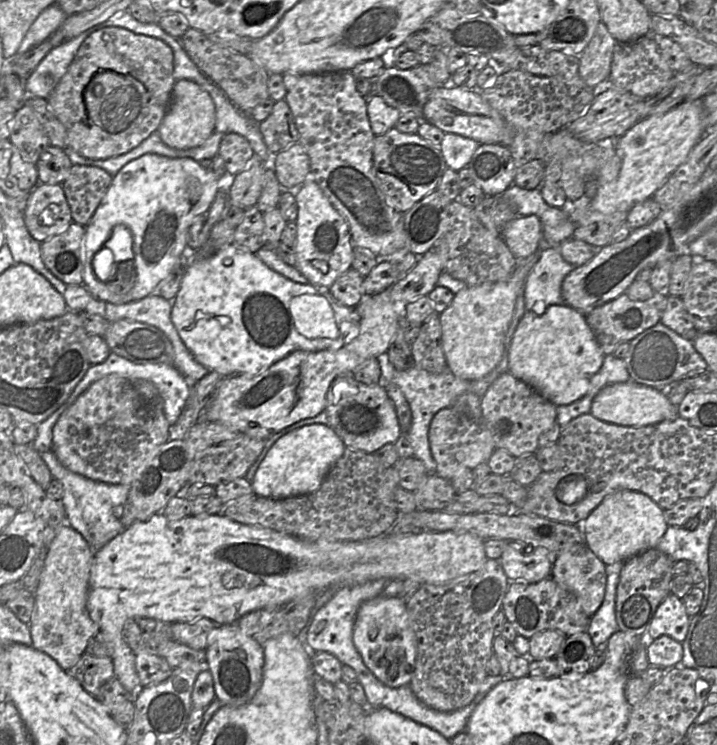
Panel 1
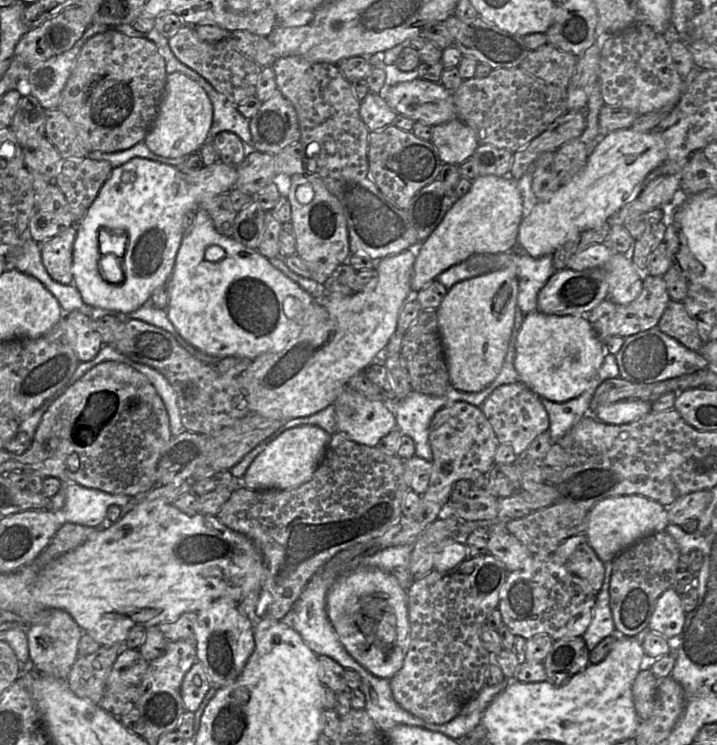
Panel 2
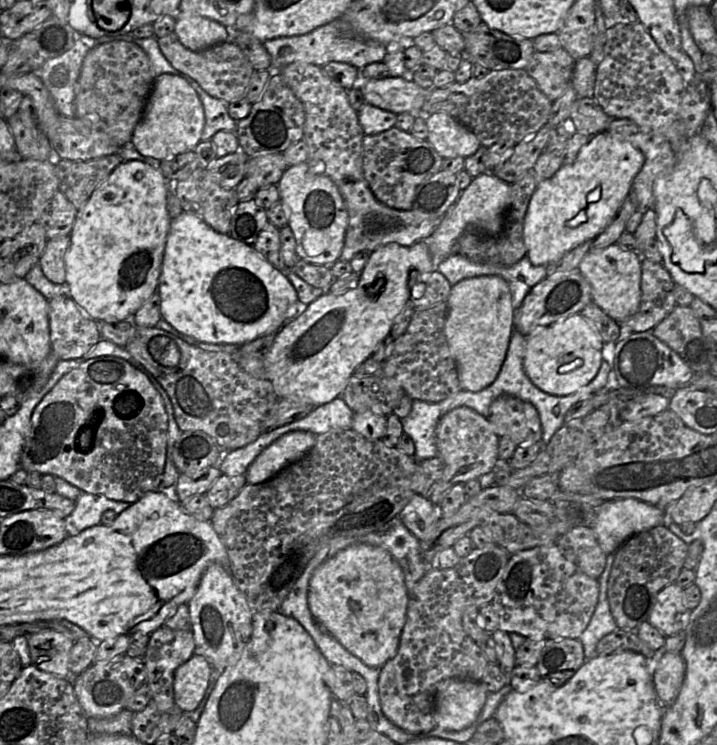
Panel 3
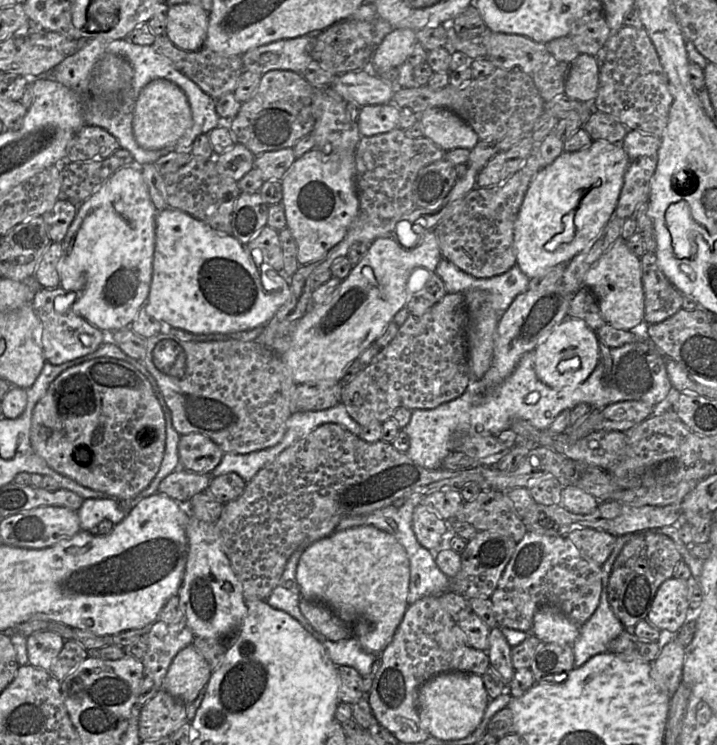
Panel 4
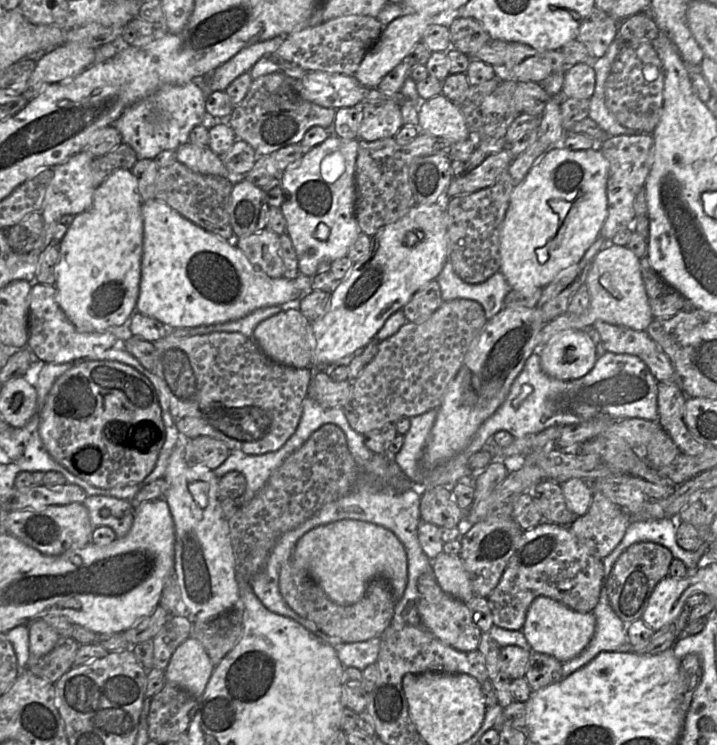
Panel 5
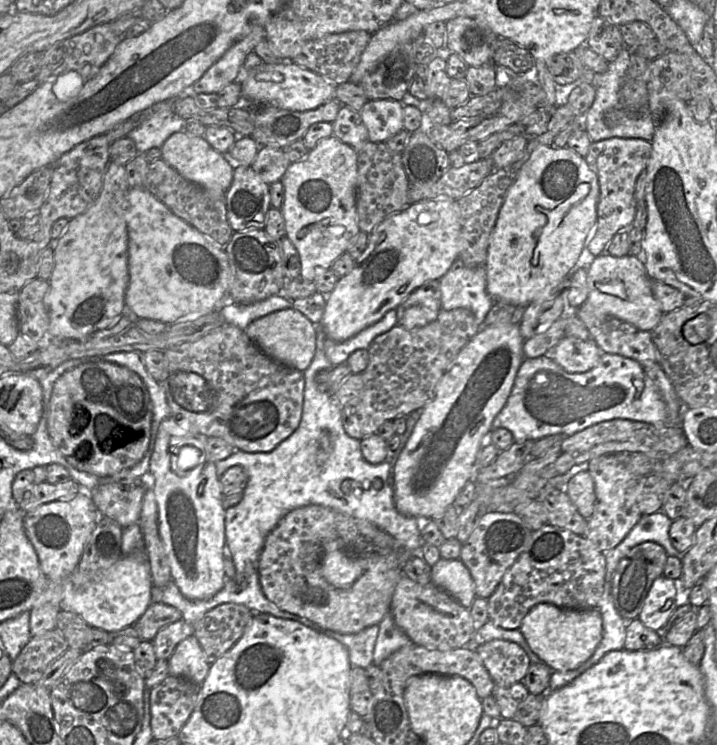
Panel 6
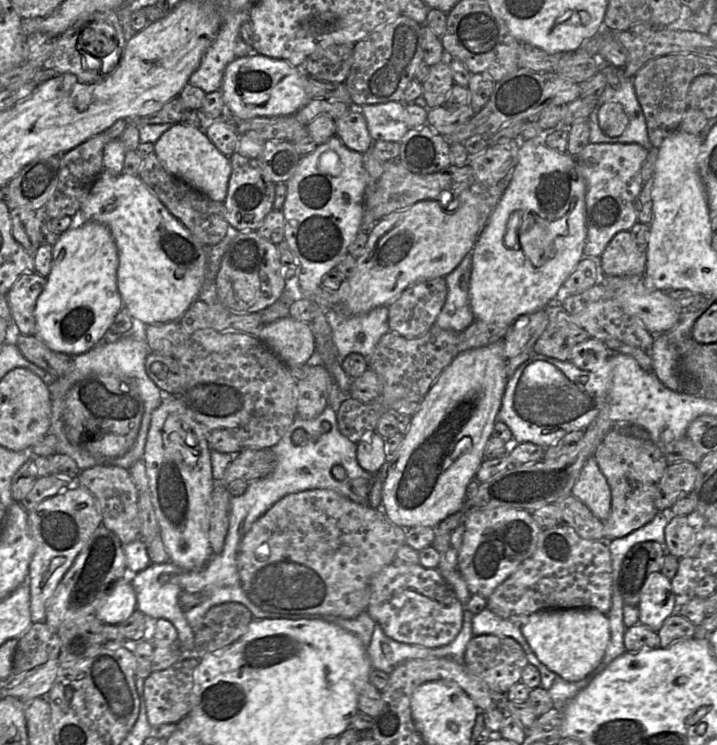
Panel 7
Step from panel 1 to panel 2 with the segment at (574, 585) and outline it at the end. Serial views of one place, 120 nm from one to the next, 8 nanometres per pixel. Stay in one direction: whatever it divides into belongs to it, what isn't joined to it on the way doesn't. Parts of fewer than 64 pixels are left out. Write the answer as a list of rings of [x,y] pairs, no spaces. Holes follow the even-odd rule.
[[[585,533],[564,540],[553,553],[555,560],[587,582],[598,593],[604,581],[605,565],[589,544]]]

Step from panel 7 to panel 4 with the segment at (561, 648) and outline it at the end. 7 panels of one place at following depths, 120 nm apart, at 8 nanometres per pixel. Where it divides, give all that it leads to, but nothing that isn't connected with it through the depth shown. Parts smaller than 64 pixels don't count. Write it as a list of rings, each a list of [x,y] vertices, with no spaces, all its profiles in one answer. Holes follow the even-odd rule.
[[[550,604],[541,605],[533,617],[531,634],[542,643],[572,645],[579,635],[580,627]]]

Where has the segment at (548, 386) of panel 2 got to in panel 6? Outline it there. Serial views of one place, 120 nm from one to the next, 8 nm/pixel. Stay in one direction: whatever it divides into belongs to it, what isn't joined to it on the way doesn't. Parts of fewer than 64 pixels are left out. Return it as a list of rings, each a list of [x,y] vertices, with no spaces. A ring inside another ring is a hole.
[[[564,336],[549,352],[551,358],[569,373],[583,373],[594,368],[602,352],[594,340]]]

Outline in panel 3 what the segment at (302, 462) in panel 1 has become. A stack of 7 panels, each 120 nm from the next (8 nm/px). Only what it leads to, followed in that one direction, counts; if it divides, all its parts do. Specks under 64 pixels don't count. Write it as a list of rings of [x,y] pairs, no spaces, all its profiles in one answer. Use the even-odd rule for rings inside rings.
[[[291,431],[266,447],[250,464],[246,473],[249,484],[260,484],[273,478],[288,465],[303,458],[315,445],[316,435]]]

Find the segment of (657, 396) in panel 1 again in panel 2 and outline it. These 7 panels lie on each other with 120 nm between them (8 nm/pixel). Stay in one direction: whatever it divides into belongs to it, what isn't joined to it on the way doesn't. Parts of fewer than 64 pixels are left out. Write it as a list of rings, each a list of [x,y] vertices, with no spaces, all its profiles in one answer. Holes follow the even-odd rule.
[[[624,400],[600,406],[591,414],[603,423],[621,425],[636,421],[651,412],[649,401]]]

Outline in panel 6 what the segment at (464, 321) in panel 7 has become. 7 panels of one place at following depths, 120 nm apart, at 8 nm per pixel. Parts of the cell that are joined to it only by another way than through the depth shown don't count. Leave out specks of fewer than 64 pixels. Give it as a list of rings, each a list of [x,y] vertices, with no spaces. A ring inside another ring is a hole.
[[[457,258],[448,272],[441,277],[441,309],[470,309],[480,325],[495,300],[487,292],[485,266],[468,268]]]

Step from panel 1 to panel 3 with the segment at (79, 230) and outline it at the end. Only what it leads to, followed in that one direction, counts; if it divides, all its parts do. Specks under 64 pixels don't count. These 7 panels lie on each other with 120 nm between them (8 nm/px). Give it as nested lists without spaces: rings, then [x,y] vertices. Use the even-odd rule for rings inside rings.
[[[69,235],[49,239],[39,260],[43,274],[54,284],[63,284],[66,281],[65,254],[69,244]]]

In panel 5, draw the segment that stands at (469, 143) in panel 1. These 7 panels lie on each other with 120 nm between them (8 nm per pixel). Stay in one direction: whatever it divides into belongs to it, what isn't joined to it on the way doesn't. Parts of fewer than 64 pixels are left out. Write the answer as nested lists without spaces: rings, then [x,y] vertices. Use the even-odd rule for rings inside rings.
[[[443,94],[421,101],[418,119],[420,132],[442,137],[452,144],[470,137],[470,131],[458,106]]]

